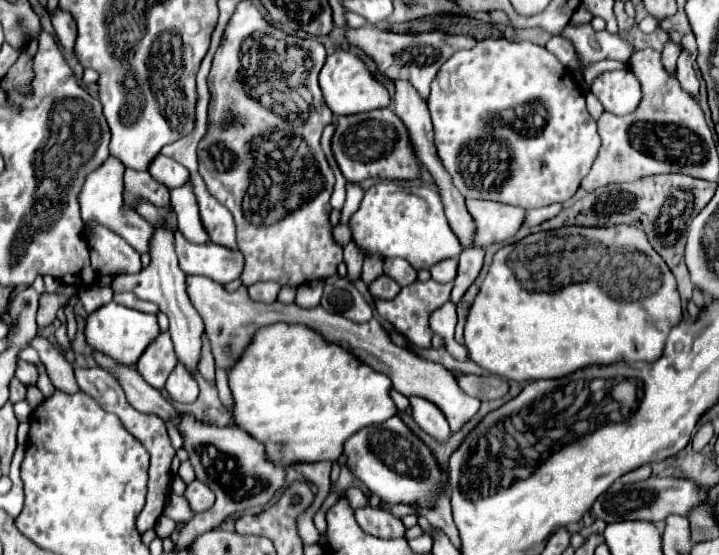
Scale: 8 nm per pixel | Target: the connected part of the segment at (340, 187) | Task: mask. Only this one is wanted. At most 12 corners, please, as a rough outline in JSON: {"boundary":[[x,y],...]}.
{"boundary":[[332,163],[332,171],[336,175],[336,185],[330,203],[340,211],[344,207],[346,179],[342,177],[336,163]]}

